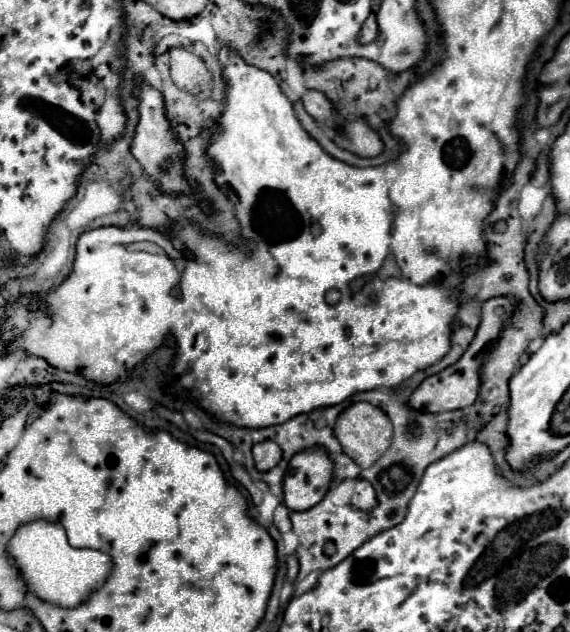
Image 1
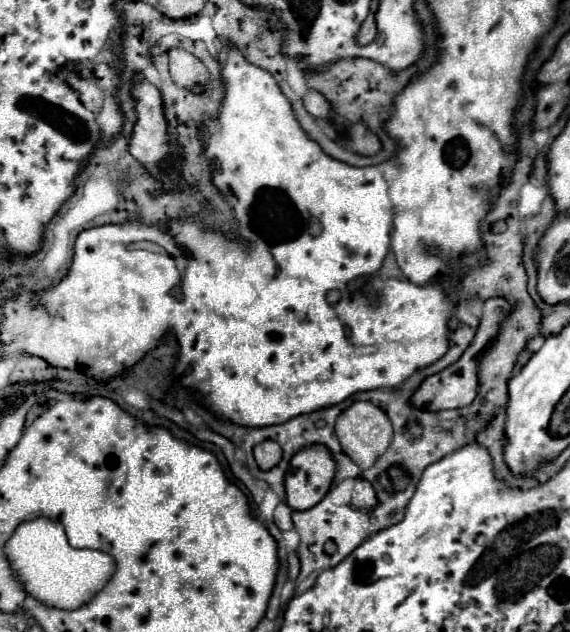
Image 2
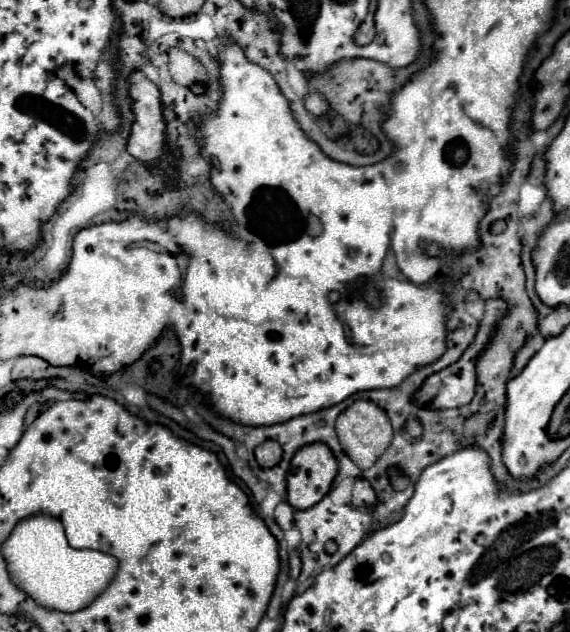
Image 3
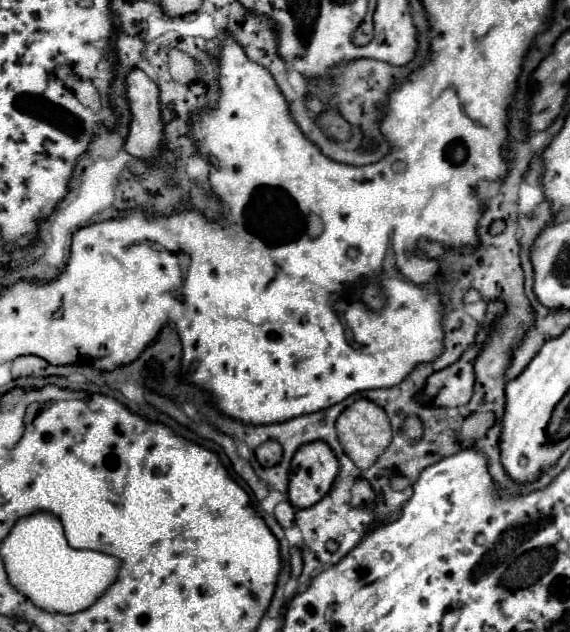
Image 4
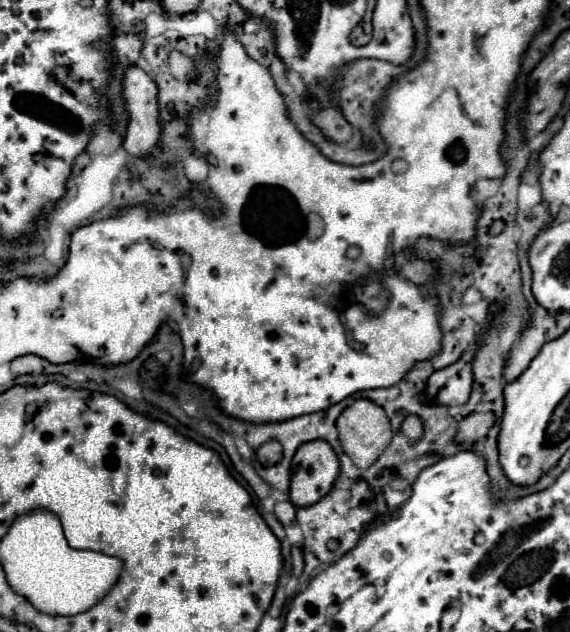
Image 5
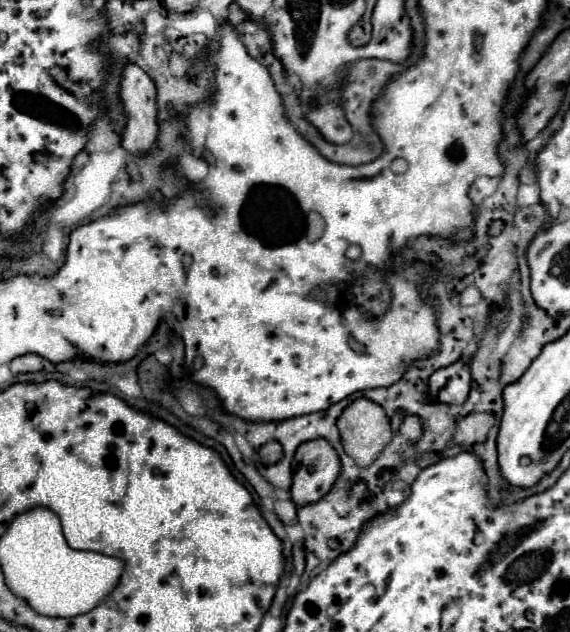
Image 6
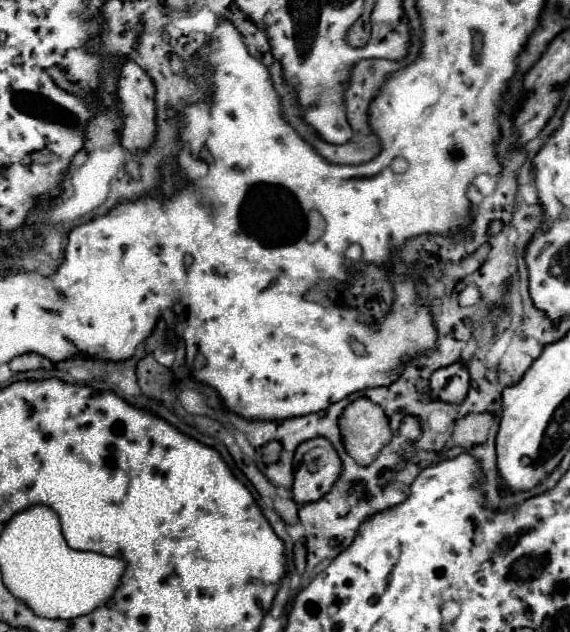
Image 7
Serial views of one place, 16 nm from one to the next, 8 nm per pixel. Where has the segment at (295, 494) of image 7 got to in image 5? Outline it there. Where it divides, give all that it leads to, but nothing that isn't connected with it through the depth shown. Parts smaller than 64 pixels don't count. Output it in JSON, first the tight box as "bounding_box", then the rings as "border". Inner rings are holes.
{"bounding_box":[290,440,338,508],"border":[[[314,440],[312,444],[302,444],[292,460],[290,502],[296,508],[316,504],[330,492],[338,468],[338,458],[328,442]]]}

